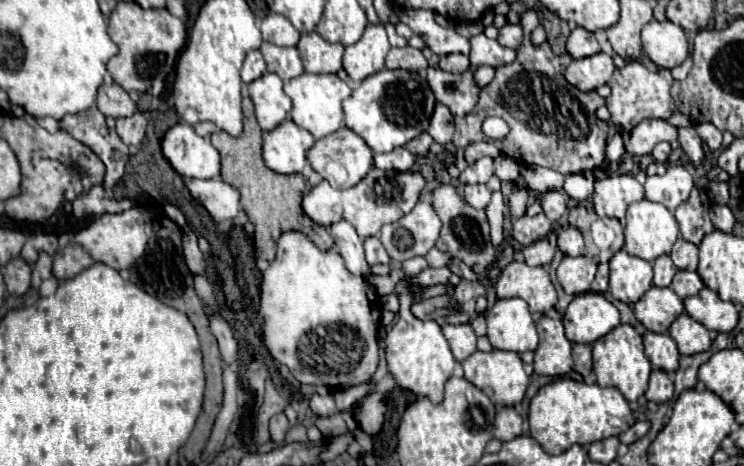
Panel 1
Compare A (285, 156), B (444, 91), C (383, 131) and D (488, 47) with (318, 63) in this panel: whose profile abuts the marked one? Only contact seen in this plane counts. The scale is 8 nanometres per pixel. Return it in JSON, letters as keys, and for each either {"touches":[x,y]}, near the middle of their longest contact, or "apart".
{"A":"apart","B":"apart","C":"apart","D":"apart"}

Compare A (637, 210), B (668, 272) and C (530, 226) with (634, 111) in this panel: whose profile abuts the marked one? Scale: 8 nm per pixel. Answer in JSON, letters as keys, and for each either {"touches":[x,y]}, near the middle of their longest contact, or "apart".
{"A":"apart","B":"apart","C":"apart"}

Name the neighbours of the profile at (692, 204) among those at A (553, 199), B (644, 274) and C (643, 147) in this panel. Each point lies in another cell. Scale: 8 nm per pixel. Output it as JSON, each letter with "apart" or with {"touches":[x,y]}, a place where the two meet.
{"A":"apart","B":"apart","C":"apart"}

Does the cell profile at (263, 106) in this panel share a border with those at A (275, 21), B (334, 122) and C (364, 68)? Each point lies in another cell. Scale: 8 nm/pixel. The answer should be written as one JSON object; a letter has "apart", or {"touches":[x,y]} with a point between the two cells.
{"A":"apart","B":{"touches":[289,98]},"C":"apart"}

